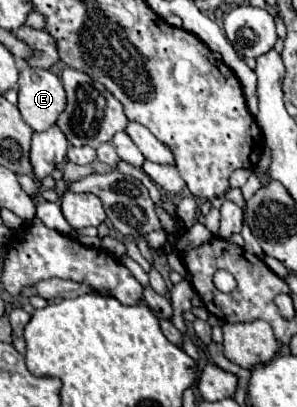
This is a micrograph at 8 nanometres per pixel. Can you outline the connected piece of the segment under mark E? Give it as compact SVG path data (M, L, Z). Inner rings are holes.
M23 67L19 75L19 111L33 131L47 131L65 111L61 79L49 69Z

